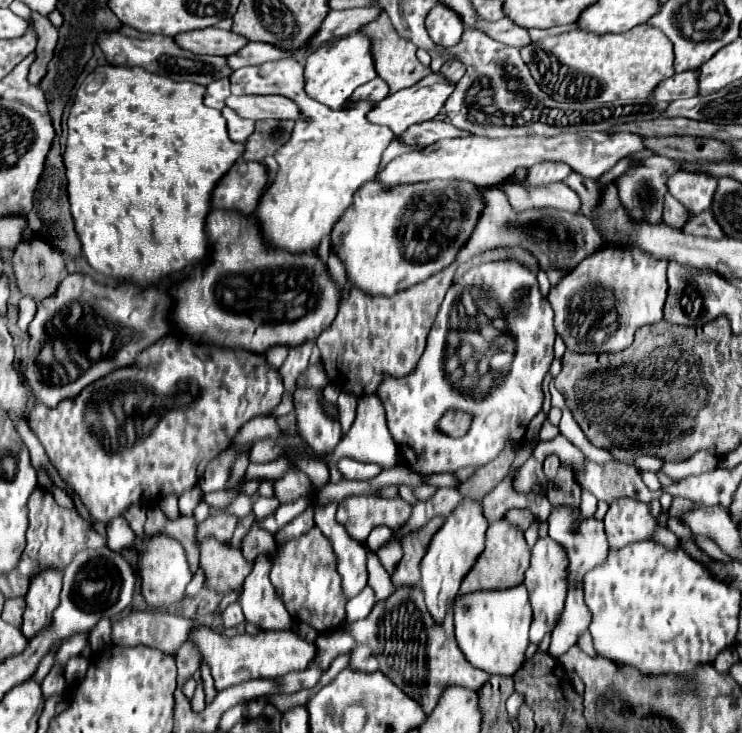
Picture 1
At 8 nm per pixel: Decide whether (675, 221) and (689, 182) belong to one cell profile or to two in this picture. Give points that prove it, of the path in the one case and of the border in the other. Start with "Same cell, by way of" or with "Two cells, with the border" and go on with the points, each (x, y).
Two cells, with the border (668, 193), (672, 197), (674, 197), (675, 200), (678, 200), (689, 211), (690, 216)

